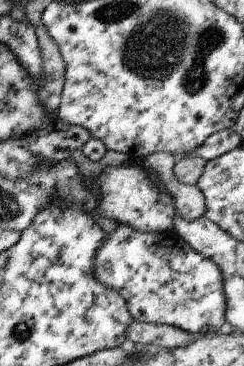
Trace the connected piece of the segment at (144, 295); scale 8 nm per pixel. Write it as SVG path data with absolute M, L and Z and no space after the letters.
M118 224L114 233L108 233L102 247L94 253L94 277L96 283L104 283L126 300L128 311L136 321L166 324L195 335L218 334L227 329L224 277L220 267L189 247L176 230L144 233L130 225Z

